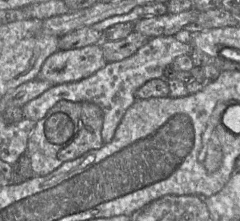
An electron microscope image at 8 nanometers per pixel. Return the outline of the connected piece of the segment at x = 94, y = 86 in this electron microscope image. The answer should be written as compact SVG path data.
M174 36L154 37L129 58L107 63L106 66L85 79L51 86L22 107L23 116L36 122L61 100L93 103L103 112L101 136L104 144L109 143L125 112L136 100L136 91L149 80L162 78L167 66L171 65L177 57L184 54L190 55L192 51L191 42L182 43Z

